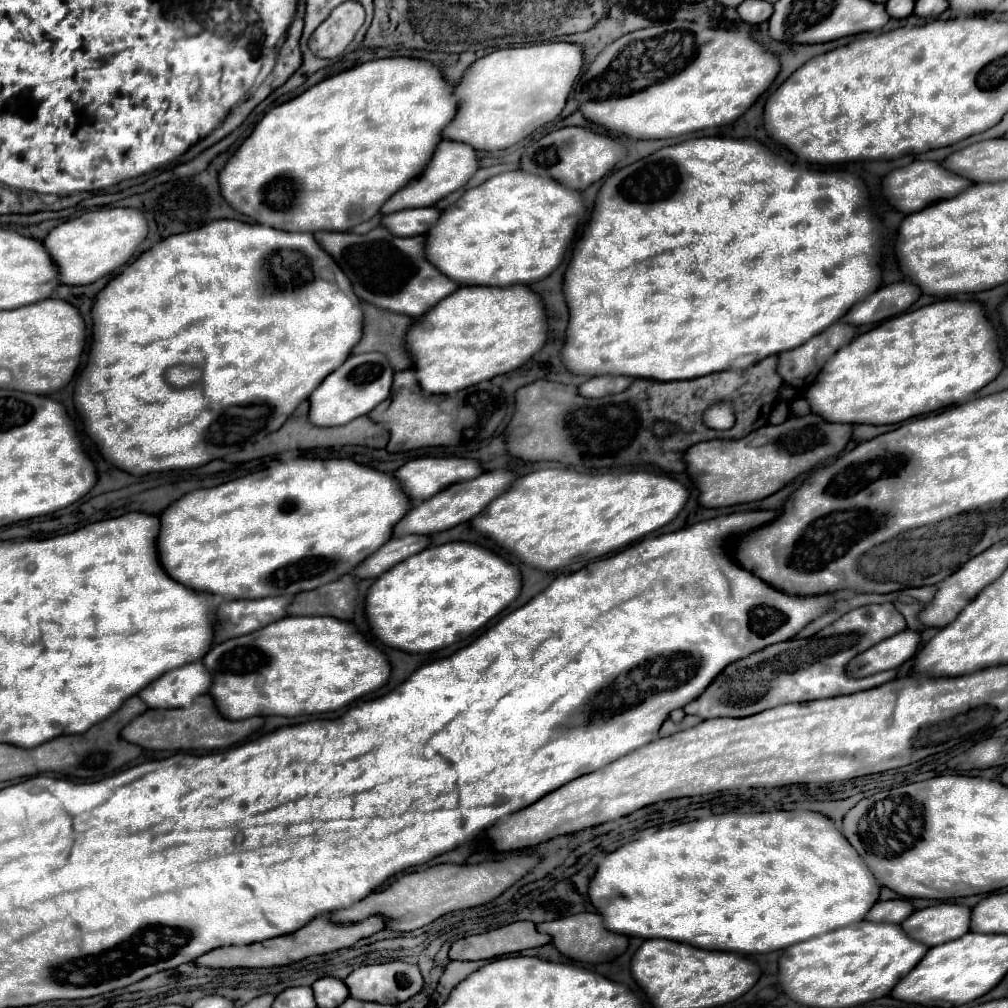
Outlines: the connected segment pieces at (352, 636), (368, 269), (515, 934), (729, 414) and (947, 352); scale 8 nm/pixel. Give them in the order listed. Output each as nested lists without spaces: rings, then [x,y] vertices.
[[[283,617],[257,633],[245,637],[227,639],[213,645],[201,659],[205,669],[213,673],[213,689],[209,695],[215,701],[215,709],[225,719],[247,719],[253,715],[317,715],[337,711],[361,699],[367,693],[381,689],[391,673],[389,661],[381,649],[377,649],[367,637],[363,637],[349,621],[335,617]]]
[[[375,227],[365,235],[319,231],[315,233],[315,241],[337,261],[337,265],[341,265],[341,269],[345,265],[345,275],[357,297],[385,311],[419,317],[459,289],[457,283],[441,275],[425,259],[425,237],[393,237],[387,229]]]
[[[519,921],[505,925],[501,929],[471,935],[455,941],[449,949],[449,959],[453,961],[477,961],[477,959],[493,959],[501,955],[519,953],[525,949],[547,945],[551,939],[535,929],[529,921]]]
[[[729,403],[713,405],[705,413],[705,425],[711,429],[729,429],[729,427],[733,427],[733,421],[735,421],[735,415],[733,415],[733,409]]]
[[[945,299],[887,319],[871,331],[855,337],[823,365],[815,383],[803,397],[809,401],[811,411],[829,423],[893,425],[949,405],[965,403],[971,393],[993,381],[1001,369],[1003,361],[995,343],[995,331],[987,321],[983,307],[973,301],[961,303]]]

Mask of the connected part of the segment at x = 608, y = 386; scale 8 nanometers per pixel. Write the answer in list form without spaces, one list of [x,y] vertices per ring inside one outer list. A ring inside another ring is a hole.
[[[603,375],[603,377],[593,377],[589,381],[585,381],[581,387],[579,387],[579,393],[583,397],[605,397],[605,395],[615,395],[615,393],[621,393],[625,391],[629,385],[631,385],[631,377],[609,377],[609,375]]]

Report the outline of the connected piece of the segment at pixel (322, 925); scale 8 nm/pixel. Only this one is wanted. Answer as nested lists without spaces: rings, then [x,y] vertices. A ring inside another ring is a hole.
[[[369,917],[357,925],[335,925],[327,919],[313,919],[309,925],[305,925],[303,929],[299,929],[293,935],[283,935],[277,939],[267,939],[263,943],[253,943],[253,945],[243,945],[243,947],[221,947],[215,951],[209,951],[207,955],[201,955],[195,965],[201,967],[225,967],[225,969],[233,969],[233,967],[279,967],[279,965],[289,965],[295,961],[301,961],[305,957],[311,955],[325,955],[343,947],[351,947],[355,945],[359,939],[363,937],[371,937],[373,933],[383,929],[383,921],[381,917]]]

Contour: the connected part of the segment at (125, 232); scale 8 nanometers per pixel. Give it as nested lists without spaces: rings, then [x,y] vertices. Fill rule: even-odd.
[[[117,207],[89,211],[73,221],[65,221],[51,229],[43,241],[45,249],[49,249],[49,257],[53,257],[53,261],[57,261],[57,269],[61,269],[63,285],[89,285],[125,265],[145,237],[147,221],[143,213],[139,209]]]

